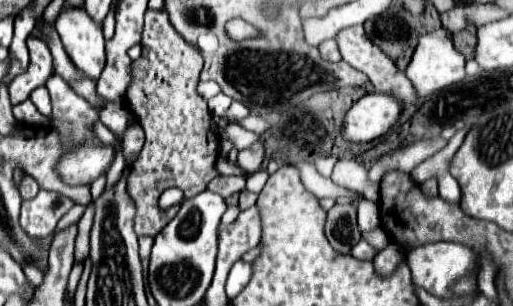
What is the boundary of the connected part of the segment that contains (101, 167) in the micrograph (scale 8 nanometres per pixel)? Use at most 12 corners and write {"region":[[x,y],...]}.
{"region":[[61,76],[49,88],[59,178],[91,186],[115,150],[93,130],[99,108]]}

